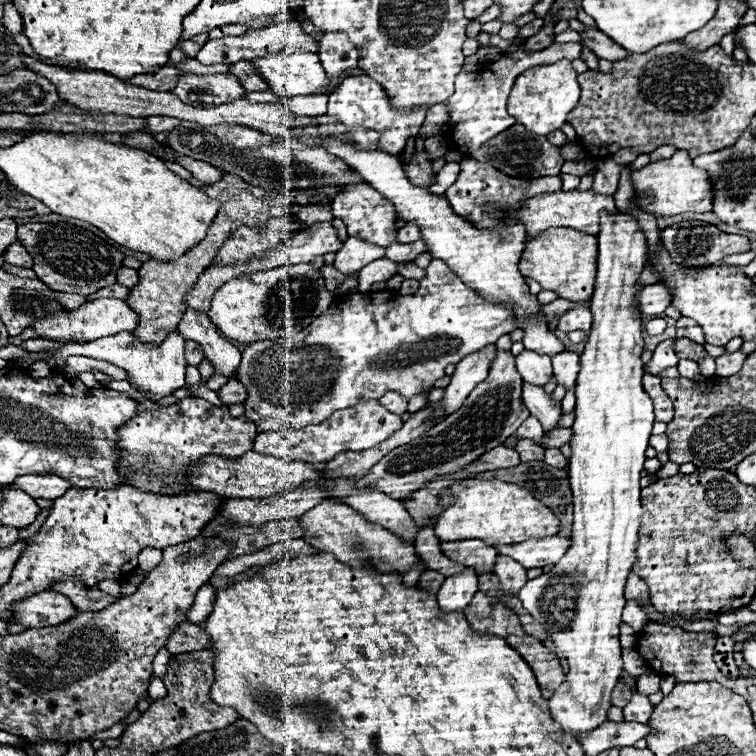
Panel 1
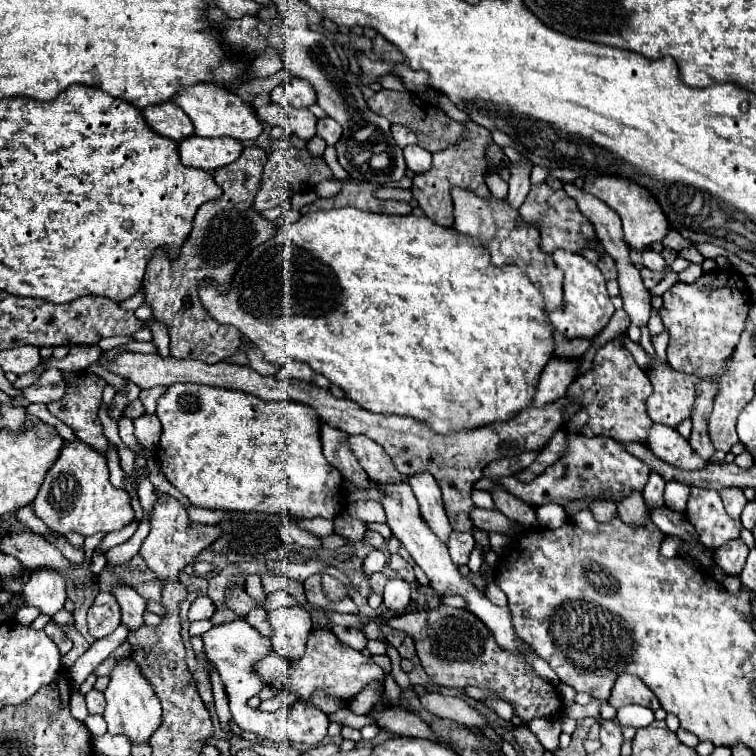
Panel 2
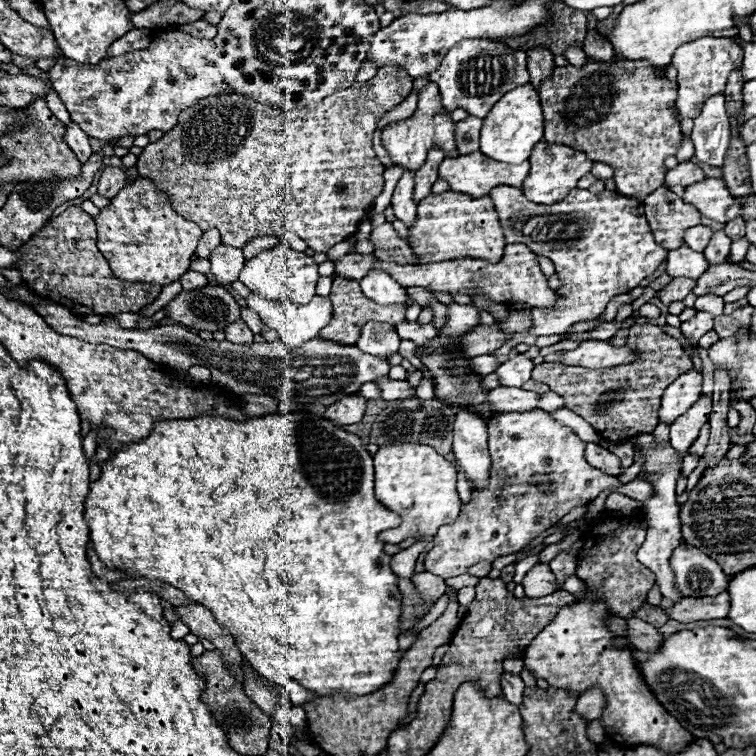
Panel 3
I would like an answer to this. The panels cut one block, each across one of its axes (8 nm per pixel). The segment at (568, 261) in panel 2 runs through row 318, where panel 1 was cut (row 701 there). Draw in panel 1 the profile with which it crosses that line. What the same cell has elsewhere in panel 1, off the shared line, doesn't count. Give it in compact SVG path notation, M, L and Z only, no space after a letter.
M602 212L600 214L600 230L598 232L598 276L596 276L596 286L594 286L594 296L590 300L590 310L594 316L592 322L592 330L590 336L586 340L586 348L580 354L580 372L578 372L578 380L576 380L576 410L574 410L574 424L572 424L572 456L570 456L570 464L568 464L568 472L570 472L570 486L572 486L572 496L574 496L574 524L572 524L572 544L568 548L568 552L564 554L564 558L552 568L552 574L542 574L534 580L528 580L528 584L518 592L518 598L522 600L524 608L534 616L534 620L538 620L548 632L550 638L554 640L554 644L558 648L564 650L568 664L570 664L570 672L566 676L566 682L554 692L554 696L550 698L550 712L552 718L562 726L564 732L572 734L572 736L580 736L584 732L590 732L592 728L598 728L604 720L606 720L606 712L612 706L610 704L610 694L612 688L618 684L618 676L622 672L622 656L620 656L620 622L622 622L622 610L626 604L624 598L624 584L626 578L630 574L632 564L636 562L636 544L638 544L638 528L640 528L640 516L642 516L642 508L640 508L640 472L644 470L644 450L648 448L648 438L652 434L652 424L654 424L654 408L652 408L652 400L650 396L644 392L642 388L642 376L644 376L644 362L642 362L642 352L644 352L644 326L642 326L642 312L638 306L638 292L642 292L642 284L638 284L642 270L648 264L648 244L644 238L644 232L638 226L638 218L628 213L620 213L620 215L608 214Z

